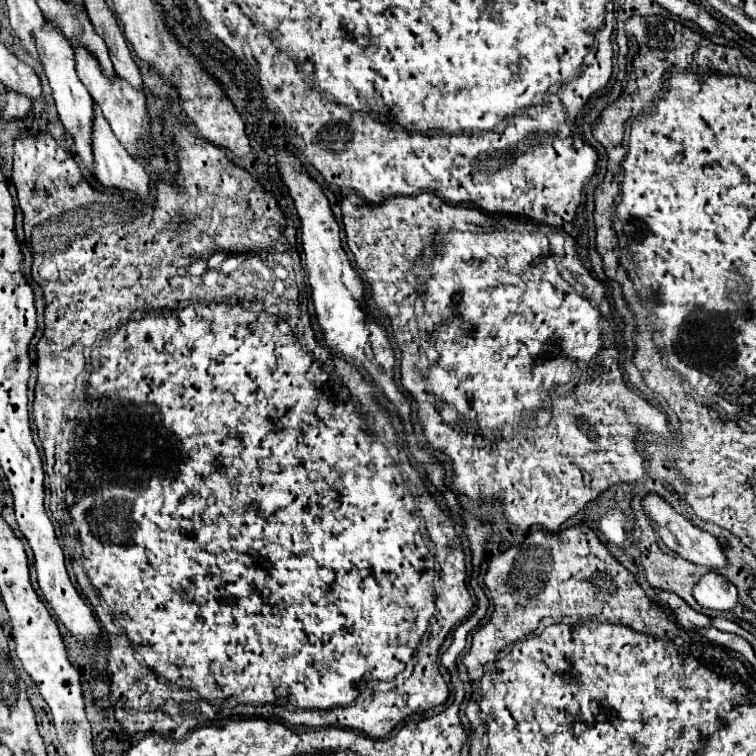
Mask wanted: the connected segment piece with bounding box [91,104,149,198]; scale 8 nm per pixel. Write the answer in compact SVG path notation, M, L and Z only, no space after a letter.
M93 104L93 134L91 134L91 144L93 144L93 162L95 162L95 178L107 186L107 188L123 188L123 190L133 190L139 196L149 194L149 174L143 170L139 162L135 162L127 150L123 150L121 142L115 138L109 122L103 118L99 106Z

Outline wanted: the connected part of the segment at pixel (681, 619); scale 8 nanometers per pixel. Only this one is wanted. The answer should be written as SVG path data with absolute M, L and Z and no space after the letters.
M655 588L655 590L657 590L659 600L661 600L663 604L667 604L669 612L675 616L675 620L677 620L683 628L693 630L693 626L711 626L711 618L695 612L695 610L693 610L691 606L687 606L677 594L673 594L673 592L669 592L669 590L659 590L659 588Z

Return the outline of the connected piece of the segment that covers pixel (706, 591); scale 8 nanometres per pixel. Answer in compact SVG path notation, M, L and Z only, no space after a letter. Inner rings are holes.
M707 572L693 588L693 598L703 608L731 610L737 604L737 588L717 572Z

